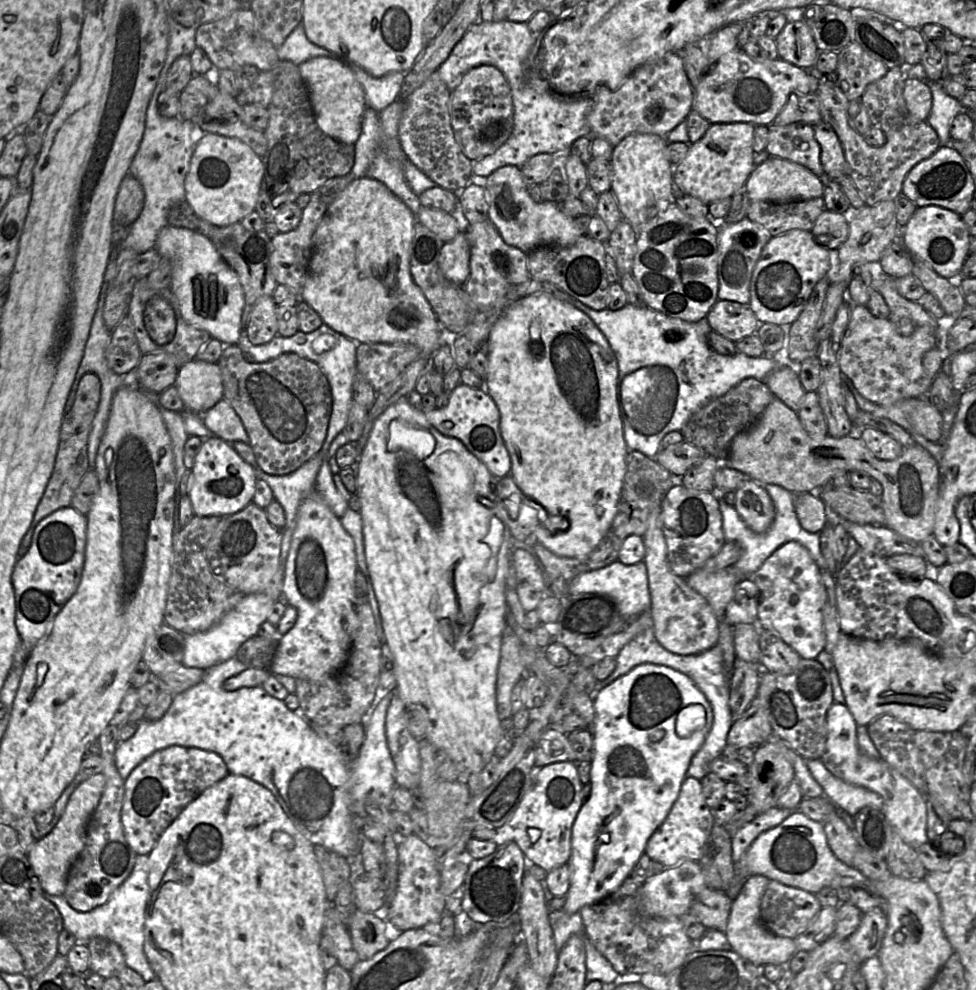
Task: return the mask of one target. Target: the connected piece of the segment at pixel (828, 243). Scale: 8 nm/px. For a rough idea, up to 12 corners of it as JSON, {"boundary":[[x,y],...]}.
{"boundary":[[825,209],[811,233],[837,250],[848,238],[848,215]]}

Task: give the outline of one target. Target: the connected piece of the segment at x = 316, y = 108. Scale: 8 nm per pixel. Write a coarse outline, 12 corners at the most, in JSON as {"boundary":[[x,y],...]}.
{"boundary":[[329,57],[298,65],[316,122],[354,145],[367,107],[350,67]]}

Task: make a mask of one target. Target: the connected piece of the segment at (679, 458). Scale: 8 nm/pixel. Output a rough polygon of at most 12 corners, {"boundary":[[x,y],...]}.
{"boundary":[[683,441],[660,451],[655,461],[683,476],[707,454]]}

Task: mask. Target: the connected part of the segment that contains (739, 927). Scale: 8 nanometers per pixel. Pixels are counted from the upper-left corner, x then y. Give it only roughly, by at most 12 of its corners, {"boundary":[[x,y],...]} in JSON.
{"boundary":[[747,878],[724,931],[755,965],[787,965],[794,939],[771,933],[760,904],[770,879]]}

